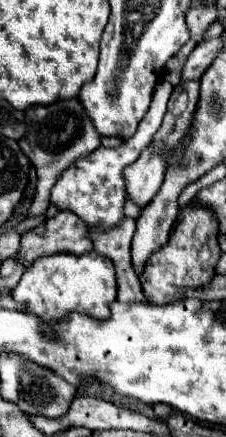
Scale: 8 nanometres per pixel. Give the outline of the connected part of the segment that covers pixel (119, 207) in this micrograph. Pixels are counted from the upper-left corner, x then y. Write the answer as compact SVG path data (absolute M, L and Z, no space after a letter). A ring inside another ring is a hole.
M161 80L155 86L153 102L151 102L147 114L143 116L143 120L141 120L135 134L131 138L127 138L121 146L115 146L115 148L103 148L103 146L99 146L95 152L83 156L81 160L75 160L75 164L71 164L57 178L55 186L51 188L49 202L57 210L71 210L71 212L75 212L81 220L85 220L93 228L111 230L111 228L119 226L119 222L123 220L123 202L127 198L125 184L123 184L123 168L127 164L131 164L143 152L143 148L148 147L152 137L159 130L163 116L165 116L165 110L167 110L171 92L173 92L171 82Z

